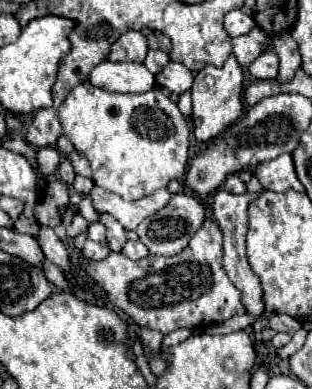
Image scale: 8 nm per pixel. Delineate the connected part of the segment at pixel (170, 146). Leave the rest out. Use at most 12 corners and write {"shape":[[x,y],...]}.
{"shape":[[85,81],[59,107],[95,185],[125,201],[185,175],[191,129],[159,87]]}

